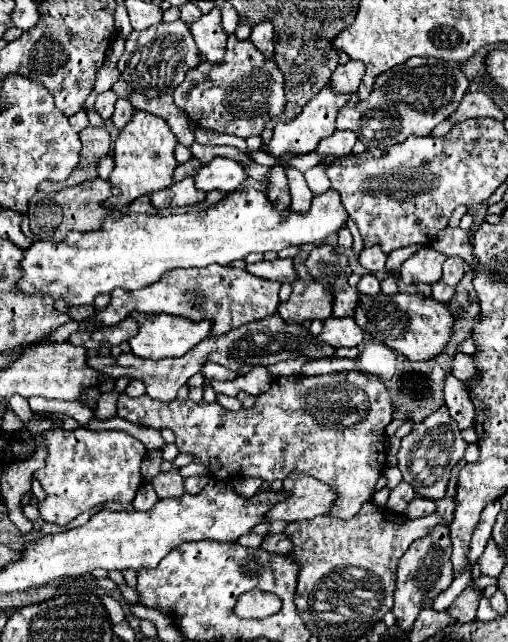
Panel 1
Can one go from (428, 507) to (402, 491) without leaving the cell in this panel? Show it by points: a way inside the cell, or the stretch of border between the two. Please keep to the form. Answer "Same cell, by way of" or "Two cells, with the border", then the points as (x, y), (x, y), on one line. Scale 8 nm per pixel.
Two cells, with the border (405, 515), (406, 508), (408, 507), (408, 504), (414, 499), (415, 495)

